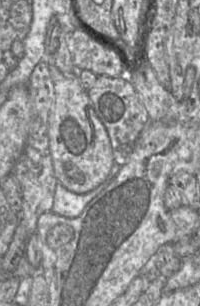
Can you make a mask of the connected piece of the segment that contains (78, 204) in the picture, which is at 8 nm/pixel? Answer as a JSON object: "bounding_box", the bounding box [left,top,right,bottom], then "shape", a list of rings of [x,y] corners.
{"bounding_box":[51,163,120,218],"shape":[[[114,163],[106,180],[94,190],[86,194],[76,194],[67,190],[61,183],[57,183],[51,212],[66,218],[76,218],[81,215],[85,207],[99,195],[120,170],[120,165]]]}

